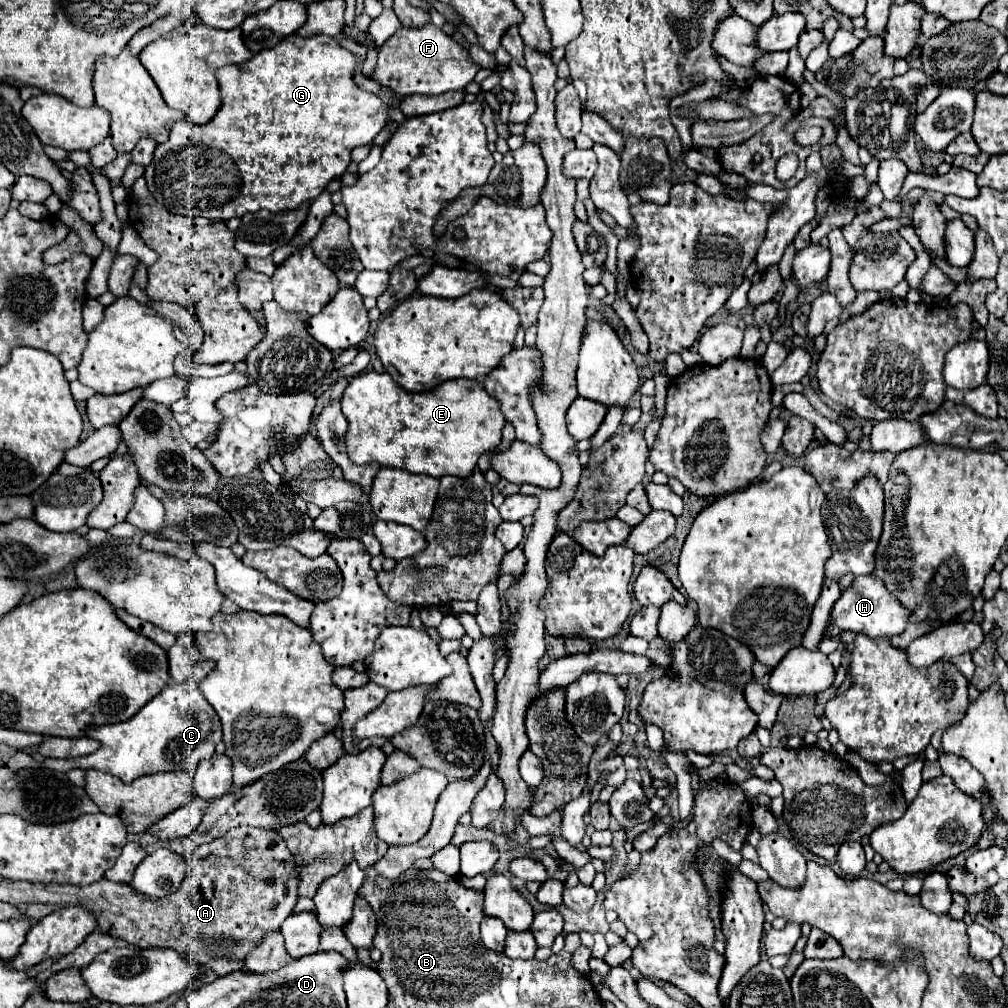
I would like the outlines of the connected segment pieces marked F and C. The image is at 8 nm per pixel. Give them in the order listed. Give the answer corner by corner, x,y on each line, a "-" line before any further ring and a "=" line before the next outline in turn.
427,23
417,29
401,27
395,31
379,49
379,61
373,73
381,85
389,87
401,97
421,93
421,95
441,95
447,91
465,89
473,81
479,65
475,65
469,53
443,29
=
195,679
187,683
169,683
153,701
149,701
137,715
133,715
129,721
115,723
115,725
89,725
85,729
85,735
91,739
97,739
101,747
85,757
79,759
47,759
49,769
55,771
71,771
75,767
79,769
99,769
107,771
115,777
119,777
123,783
131,783
133,779
141,775
153,775
153,773
165,773
165,771
193,771
199,761
211,759
215,753
215,745
221,741
221,721
215,709
207,703
203,693
197,687
199,683

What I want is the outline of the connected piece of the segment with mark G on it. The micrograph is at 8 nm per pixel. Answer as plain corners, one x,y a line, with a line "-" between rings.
289,37
289,39
283,39
281,43
277,43
273,49
259,51
253,59
249,59
245,63
221,67
217,71
217,81
219,81
219,89
221,89
221,97
223,97
219,111
205,125
191,125
187,119
177,121
173,125
169,141
163,145
157,145
153,161
149,163
149,167
145,167
145,179
147,179
149,191
171,213
189,215
189,217
199,215
199,217
207,217
207,219
219,219
219,221
227,221
231,217
243,217
245,213
257,213
261,209
275,211
275,213
285,211
285,209
297,209
303,201
319,197
325,191
325,187
329,185
329,181
341,177
347,171
347,167
351,163
351,151
361,145
371,145
373,137
385,127
385,121
391,117
391,111
393,111
383,99
357,87
357,83
353,81
353,69
355,69
355,55
351,51
343,49
339,43
335,43
335,41
327,43
327,39
321,39
321,37
309,37
309,39

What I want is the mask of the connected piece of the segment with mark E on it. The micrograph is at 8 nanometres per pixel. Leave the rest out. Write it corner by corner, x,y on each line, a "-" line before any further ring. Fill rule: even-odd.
363,371
345,387
341,405
343,415
349,421
347,453
353,463
379,463
383,467
397,467
409,473
427,473
437,479
443,475
469,477
477,465
477,459
501,443
501,429
505,425
505,417
499,413
499,403
493,401
483,385
475,379
451,379
431,391
411,393
399,387
387,373

